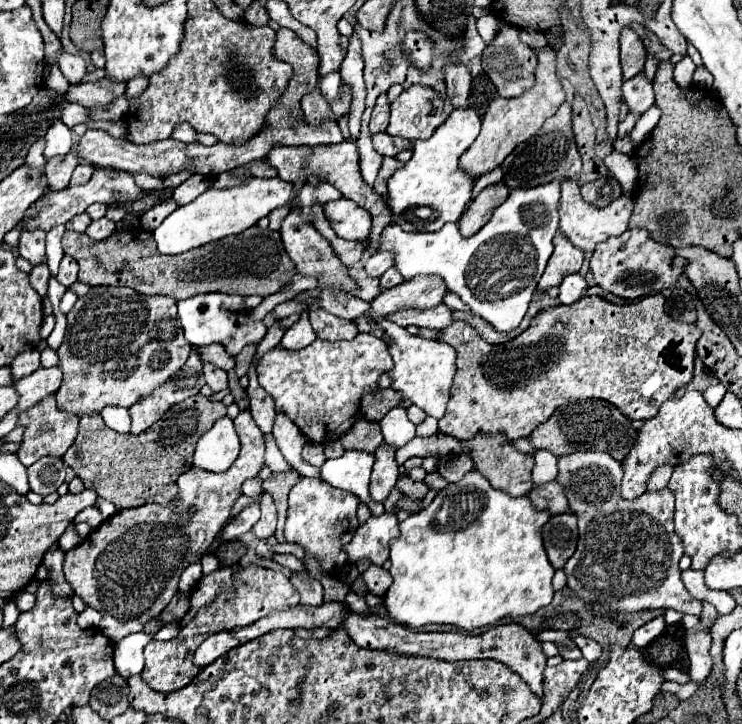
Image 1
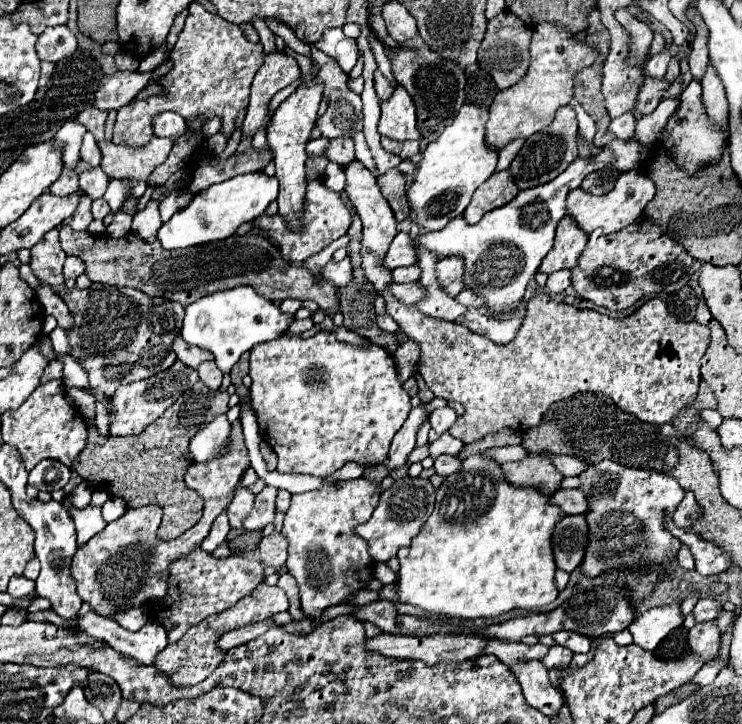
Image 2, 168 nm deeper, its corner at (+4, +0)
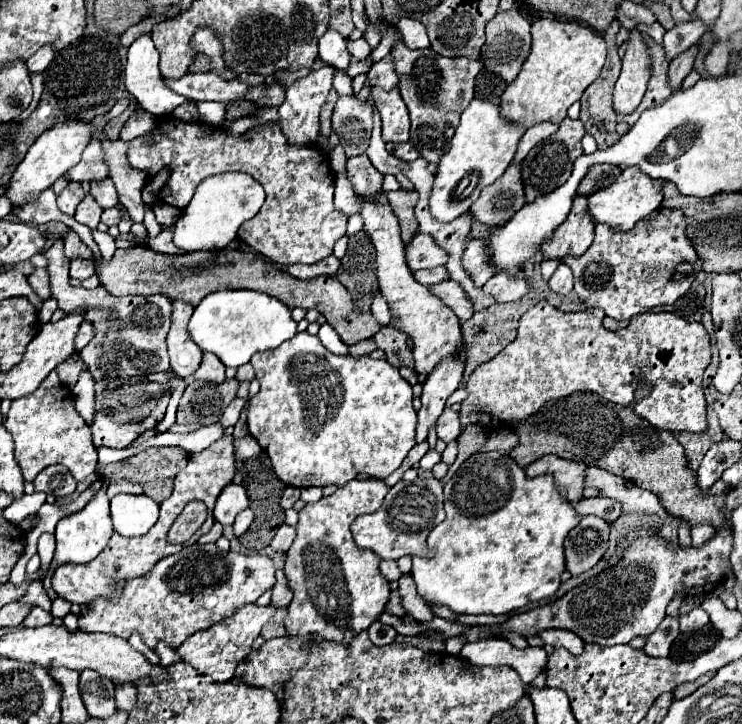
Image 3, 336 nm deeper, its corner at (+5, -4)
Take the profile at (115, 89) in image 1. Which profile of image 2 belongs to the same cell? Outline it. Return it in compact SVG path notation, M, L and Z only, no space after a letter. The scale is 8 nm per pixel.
M117 71L115 75L107 75L99 81L97 93L93 97L95 107L101 111L109 109L121 109L127 105L151 79L159 79L151 73L141 75L141 73L127 73L127 71Z

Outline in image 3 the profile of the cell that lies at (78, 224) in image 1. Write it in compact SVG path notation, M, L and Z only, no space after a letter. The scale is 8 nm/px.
M86 195L86 199L78 205L74 219L76 219L78 223L88 225L90 229L96 229L96 225L100 223L102 211L104 211L104 209L94 201L94 197L92 197L92 195Z

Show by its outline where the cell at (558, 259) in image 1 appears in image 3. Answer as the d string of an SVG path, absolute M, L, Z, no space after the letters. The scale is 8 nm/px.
M576 195L574 205L562 225L554 229L554 235L542 247L544 257L562 259L564 255L580 257L594 239L594 221L588 213L588 199Z

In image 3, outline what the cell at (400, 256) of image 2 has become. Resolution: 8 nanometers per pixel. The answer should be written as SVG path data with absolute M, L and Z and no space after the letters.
M418 233L412 243L406 247L406 261L412 271L418 269L432 269L438 265L448 263L448 253L436 245L434 237Z

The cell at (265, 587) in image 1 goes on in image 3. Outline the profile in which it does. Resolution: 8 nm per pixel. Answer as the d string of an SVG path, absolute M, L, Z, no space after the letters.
M254 603L244 605L238 613L234 613L232 617L226 617L222 623L216 623L210 629L196 631L194 635L190 635L184 641L184 645L178 647L178 653L180 653L184 663L192 665L202 675L208 675L208 677L212 677L214 681L220 681L220 683L230 681L234 677L236 665L248 657L248 653L252 651L254 639L260 635L260 629L268 623L268 619L274 613L276 613L276 609L270 607L270 605L266 605L266 607L258 607Z

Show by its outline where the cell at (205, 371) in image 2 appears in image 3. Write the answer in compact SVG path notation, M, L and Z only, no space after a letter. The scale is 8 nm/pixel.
M204 353L200 367L194 373L194 379L204 379L204 381L212 381L212 383L222 383L226 379L224 375L226 367L212 355L212 353Z

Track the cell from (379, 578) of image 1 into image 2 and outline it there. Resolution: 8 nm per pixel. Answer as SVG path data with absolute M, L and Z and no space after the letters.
M375 563L375 565L373 565L373 575L375 575L375 579L381 581L381 585L395 583L395 579L397 579L397 573L391 571L385 563Z

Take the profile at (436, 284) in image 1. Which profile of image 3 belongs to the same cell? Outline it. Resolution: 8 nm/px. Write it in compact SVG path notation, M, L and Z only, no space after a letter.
M472 239L468 243L462 261L478 287L482 287L490 277L494 277L498 273L496 265L492 265L488 245L482 239Z

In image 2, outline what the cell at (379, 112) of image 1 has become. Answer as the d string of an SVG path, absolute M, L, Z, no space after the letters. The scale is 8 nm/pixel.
M377 71L377 75L375 75L375 91L377 91L377 97L379 97L379 101L383 103L383 101L387 101L387 97L393 93L393 87L389 85L389 81Z

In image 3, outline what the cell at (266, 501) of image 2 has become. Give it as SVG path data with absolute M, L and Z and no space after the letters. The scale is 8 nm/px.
M244 509L244 511L236 517L236 521L234 521L234 535L240 537L240 535L250 527L252 521L254 521L254 513L252 513L252 509Z

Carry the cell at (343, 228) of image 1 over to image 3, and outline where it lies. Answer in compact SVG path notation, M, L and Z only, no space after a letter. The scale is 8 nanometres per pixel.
M174 117L158 119L154 131L144 137L136 137L128 147L128 163L134 169L150 173L148 179L168 169L170 177L160 189L160 199L168 205L184 209L198 183L204 177L242 171L262 183L266 191L266 203L260 213L250 221L244 221L238 237L256 249L266 259L286 267L292 263L314 263L332 255L334 243L346 235L348 215L334 209L334 177L330 157L318 145L288 145L282 129L268 123L262 131L250 139L244 135L230 135L230 131L202 121L178 121Z

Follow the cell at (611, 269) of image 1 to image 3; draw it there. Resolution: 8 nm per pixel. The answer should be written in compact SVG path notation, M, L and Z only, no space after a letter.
M660 207L652 211L648 217L638 221L634 229L622 233L622 231L612 231L608 225L596 225L596 237L590 249L576 257L564 257L562 259L568 267L574 271L574 287L578 287L578 295L588 307L600 307L606 311L608 317L614 319L630 319L638 313L650 311L652 307L658 305L672 305L676 299L680 299L690 285L694 283L696 275L702 271L702 261L692 245L692 241L686 235L686 219L684 211L680 209L670 209L670 207Z

